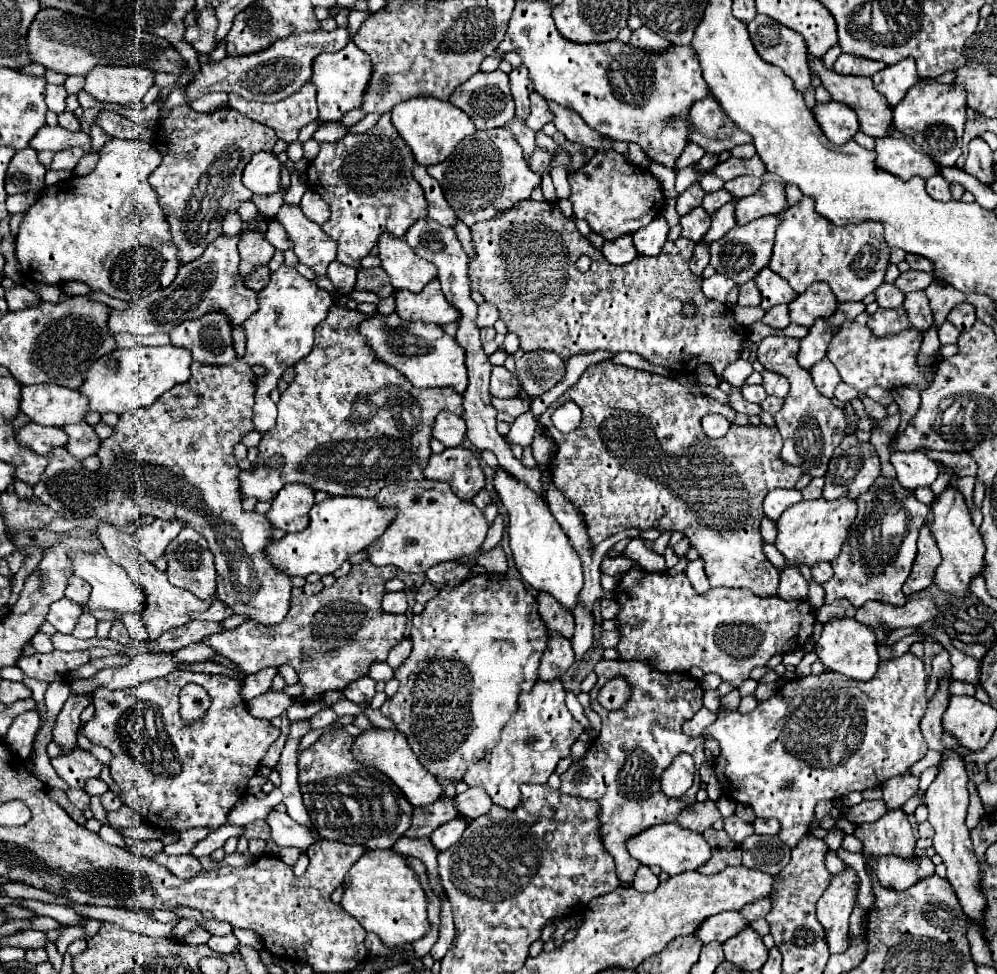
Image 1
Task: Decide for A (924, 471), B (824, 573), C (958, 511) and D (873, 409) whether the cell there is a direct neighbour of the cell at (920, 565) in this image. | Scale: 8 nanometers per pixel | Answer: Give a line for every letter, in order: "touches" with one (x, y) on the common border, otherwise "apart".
A: apart
B: apart
C: touches (939, 552)
D: apart

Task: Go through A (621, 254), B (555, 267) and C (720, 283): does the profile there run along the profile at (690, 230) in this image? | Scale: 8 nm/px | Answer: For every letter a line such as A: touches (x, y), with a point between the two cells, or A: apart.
A: apart
B: touches (688, 238)
C: apart

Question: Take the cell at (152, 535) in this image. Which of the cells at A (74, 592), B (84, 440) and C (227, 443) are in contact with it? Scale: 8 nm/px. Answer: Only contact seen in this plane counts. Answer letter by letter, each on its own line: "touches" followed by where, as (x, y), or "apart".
A: apart
B: apart
C: touches (171, 520)

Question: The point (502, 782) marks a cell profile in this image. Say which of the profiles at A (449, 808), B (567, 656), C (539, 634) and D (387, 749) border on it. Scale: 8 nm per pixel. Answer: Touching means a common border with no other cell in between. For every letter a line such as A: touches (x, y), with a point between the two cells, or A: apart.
A: apart
B: touches (548, 681)
C: touches (502, 728)
D: apart

